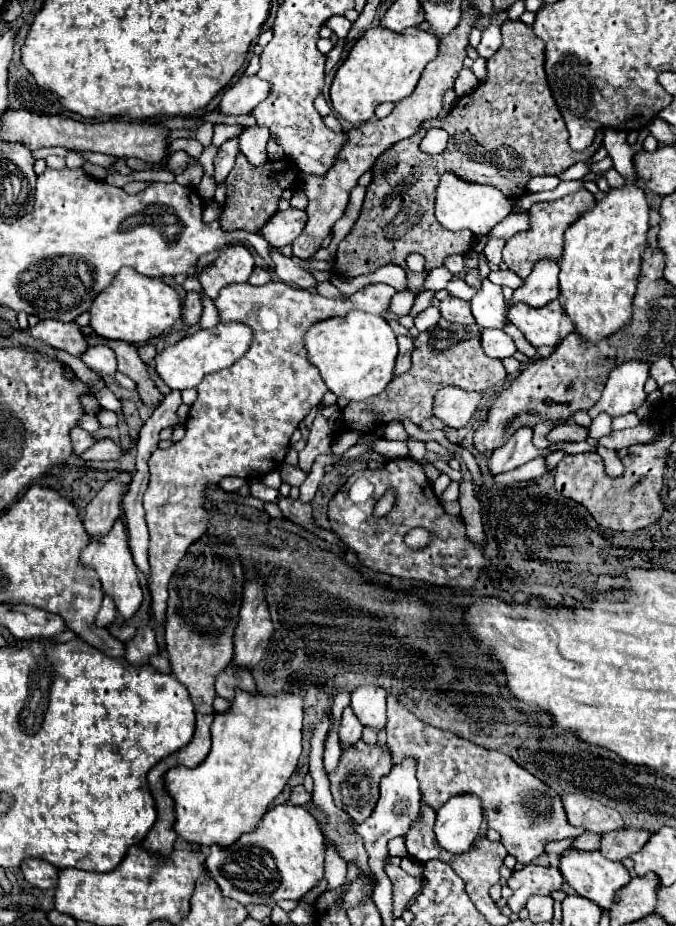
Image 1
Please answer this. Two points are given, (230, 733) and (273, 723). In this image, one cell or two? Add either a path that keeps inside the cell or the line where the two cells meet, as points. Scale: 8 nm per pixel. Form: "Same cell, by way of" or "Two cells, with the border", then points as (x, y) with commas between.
Same cell, by way of (255, 720)

